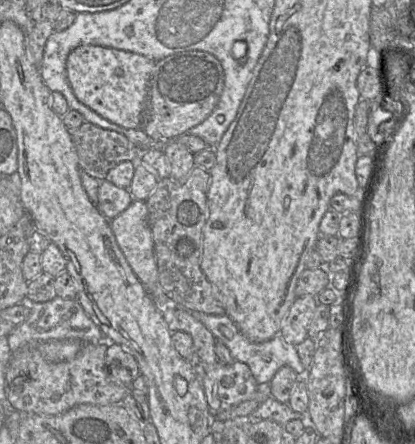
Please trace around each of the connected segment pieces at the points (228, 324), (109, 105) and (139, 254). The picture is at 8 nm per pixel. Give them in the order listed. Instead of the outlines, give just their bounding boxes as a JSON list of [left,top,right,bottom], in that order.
[[192,311,305,385],[66,45,156,129],[110,200,159,287]]

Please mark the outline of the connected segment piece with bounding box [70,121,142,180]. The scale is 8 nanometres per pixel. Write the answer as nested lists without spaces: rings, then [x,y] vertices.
[[[88,121],[70,132],[81,171],[98,180],[105,180],[118,164],[134,161],[142,153],[125,135]]]

